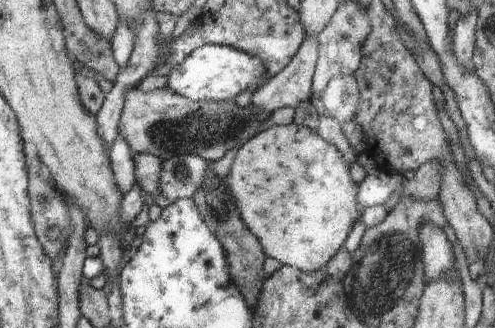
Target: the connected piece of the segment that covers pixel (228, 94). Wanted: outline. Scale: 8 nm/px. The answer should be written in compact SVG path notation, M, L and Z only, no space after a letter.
M203 44L202 47L196 48L187 60L181 61L178 67L172 67L166 76L168 89L193 101L235 100L252 85L257 88L264 83L263 67L258 58L232 46L219 44Z

